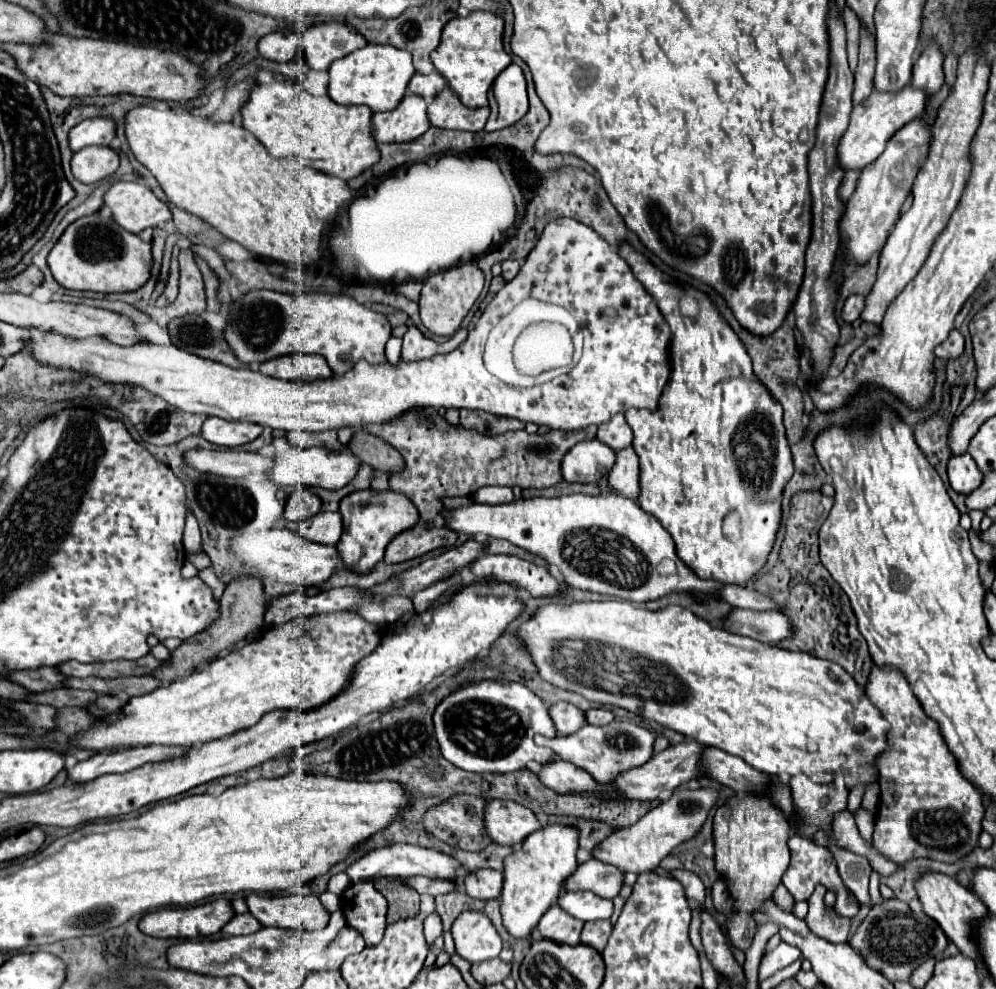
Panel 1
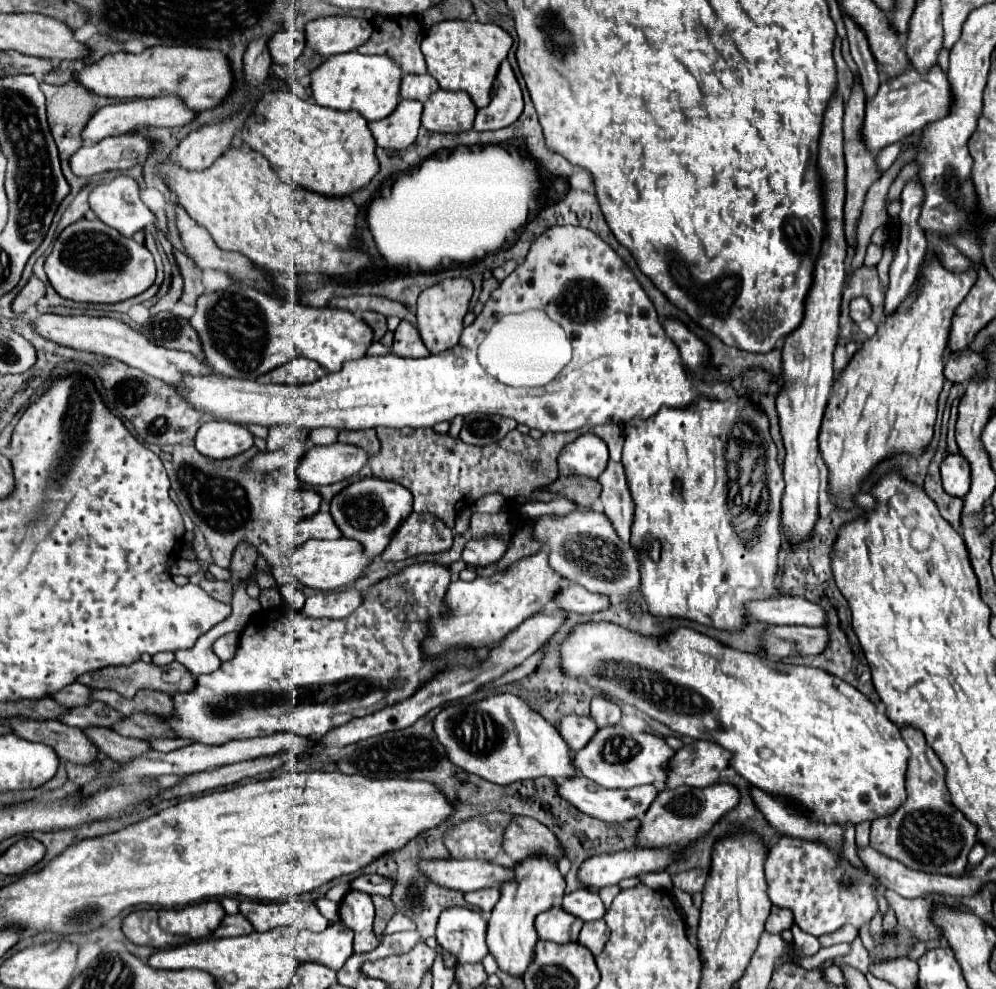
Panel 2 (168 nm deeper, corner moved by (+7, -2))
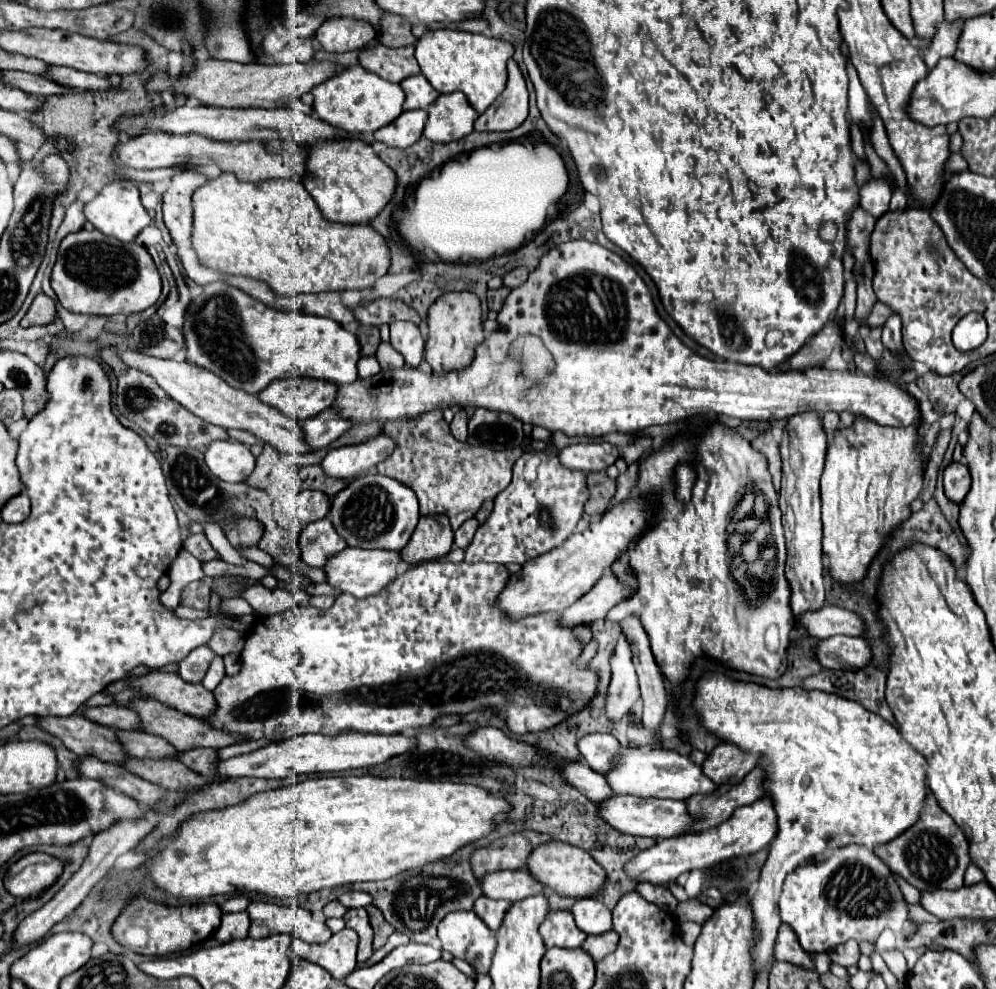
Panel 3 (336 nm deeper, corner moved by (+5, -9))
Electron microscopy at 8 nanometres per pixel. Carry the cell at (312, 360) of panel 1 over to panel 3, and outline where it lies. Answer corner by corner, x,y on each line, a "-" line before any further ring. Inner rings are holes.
293,377
273,381
259,393
259,399
291,417
297,417
299,421
305,421
329,409
337,397
337,391
339,387
335,383
323,379

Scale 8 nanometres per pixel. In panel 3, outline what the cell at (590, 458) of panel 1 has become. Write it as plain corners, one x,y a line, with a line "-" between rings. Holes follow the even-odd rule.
575,443
559,451
559,461
567,469
605,471
607,465
613,465
619,457
619,449
611,443

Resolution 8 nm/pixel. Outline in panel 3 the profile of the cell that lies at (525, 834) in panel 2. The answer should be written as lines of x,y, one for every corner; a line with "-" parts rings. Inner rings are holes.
549,841
547,845
539,845
539,849
531,853
527,863
533,877
537,877
543,885
553,889
561,897
573,897
573,899
595,897
603,891
607,883
605,869
599,867
597,861
587,851
579,847
571,847
569,843
563,843
563,841

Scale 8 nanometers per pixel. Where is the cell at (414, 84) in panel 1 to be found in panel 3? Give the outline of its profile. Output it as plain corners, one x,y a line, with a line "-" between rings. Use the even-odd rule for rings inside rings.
421,73
403,79
401,87
407,95
403,109
427,109
431,105
431,101
435,101
439,97
439,91
435,91

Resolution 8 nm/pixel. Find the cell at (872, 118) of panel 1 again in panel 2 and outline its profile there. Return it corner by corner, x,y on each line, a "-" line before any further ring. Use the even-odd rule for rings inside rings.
933,66
929,74
915,74
915,70
907,70
895,78
881,82
877,94
869,98
865,108
865,120
861,126
861,140
867,150
879,152
889,144
901,142
911,134
923,130
925,124
935,122
949,112
951,106
951,92
947,76
941,72
939,66

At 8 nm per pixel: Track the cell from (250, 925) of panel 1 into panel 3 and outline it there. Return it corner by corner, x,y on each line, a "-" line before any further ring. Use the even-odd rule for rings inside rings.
247,911
223,913
221,925
219,925
215,937
221,943
227,943
227,941
233,941
233,939
247,937
247,931
249,931
249,915
247,915

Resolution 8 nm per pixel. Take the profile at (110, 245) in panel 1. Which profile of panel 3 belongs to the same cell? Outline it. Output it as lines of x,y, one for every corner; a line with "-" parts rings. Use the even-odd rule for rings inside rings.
81,229
61,241
53,265
51,287
65,309
83,315
109,317
117,313
131,315
151,307
161,295
161,277
143,245
137,245
135,241
123,243
97,229

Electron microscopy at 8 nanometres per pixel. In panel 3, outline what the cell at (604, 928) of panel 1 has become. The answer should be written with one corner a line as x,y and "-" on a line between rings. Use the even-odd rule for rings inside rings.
607,931
601,935
589,935
581,947
593,957
593,961
601,961
605,955
617,949
617,943
619,943
619,935
615,931

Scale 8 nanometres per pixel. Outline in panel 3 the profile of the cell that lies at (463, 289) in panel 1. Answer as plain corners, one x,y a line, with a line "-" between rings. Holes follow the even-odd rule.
447,293
447,297
439,297
435,305
431,305
431,313
427,315
429,333
425,343
425,359
433,367
435,375
445,375
451,371
463,371
471,365
475,357
475,349
485,341
483,321
481,321
481,303
475,293

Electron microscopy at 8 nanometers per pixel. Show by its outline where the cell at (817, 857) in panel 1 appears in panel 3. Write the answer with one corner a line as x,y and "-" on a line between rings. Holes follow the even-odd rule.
859,845
827,849
827,853
791,871
783,883
779,911
807,953
823,953
849,939
875,943
883,929
903,931
909,921
907,903
893,871
873,849

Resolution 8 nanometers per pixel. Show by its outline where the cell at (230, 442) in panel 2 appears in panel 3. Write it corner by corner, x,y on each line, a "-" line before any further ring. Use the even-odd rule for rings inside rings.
213,441
205,451
205,463
211,473
227,483
245,481
255,469
255,457
239,441

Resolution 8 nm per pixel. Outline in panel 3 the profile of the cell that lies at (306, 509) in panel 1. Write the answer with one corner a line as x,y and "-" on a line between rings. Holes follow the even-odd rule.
301,491
297,497
297,505
295,505
295,513
299,517
301,523
311,523
311,521
319,521
323,517
327,517
329,509
331,509
331,499
323,493
323,491

